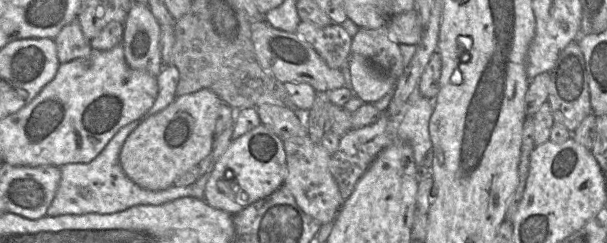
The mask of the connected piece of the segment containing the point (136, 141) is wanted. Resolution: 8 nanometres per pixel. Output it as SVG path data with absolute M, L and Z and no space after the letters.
M211 90L176 97L162 111L144 118L126 138L120 151L120 165L127 177L151 191L171 187L179 176L200 162L212 151L214 129L223 102Z

